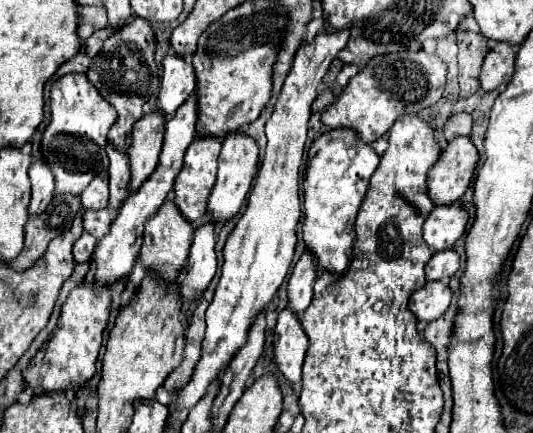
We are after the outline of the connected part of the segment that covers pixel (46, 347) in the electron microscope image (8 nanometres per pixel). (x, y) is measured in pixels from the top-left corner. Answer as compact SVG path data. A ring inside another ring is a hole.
M81 282L73 288L61 306L61 316L51 338L41 346L37 356L31 360L29 370L25 370L25 384L35 390L35 394L43 392L59 392L65 390L67 384L83 386L95 374L95 362L103 342L103 330L107 328L111 314L111 292L93 292L93 284Z

